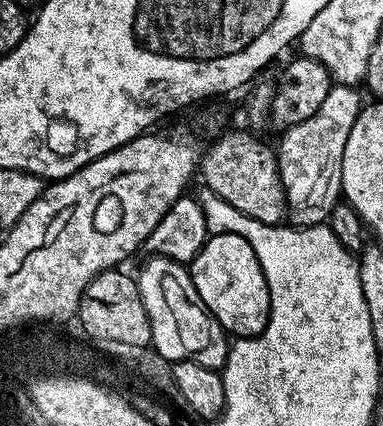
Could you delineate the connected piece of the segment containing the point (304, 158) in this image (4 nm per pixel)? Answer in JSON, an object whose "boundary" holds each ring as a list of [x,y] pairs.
{"boundary":[[[334,84],[328,98],[308,118],[281,133],[282,141],[276,144],[278,177],[282,183],[282,195],[286,201],[288,216],[295,225],[321,224],[329,217],[334,205],[342,196],[342,159],[344,146],[348,146],[348,134],[352,134],[354,119],[360,111],[357,87]]]}

